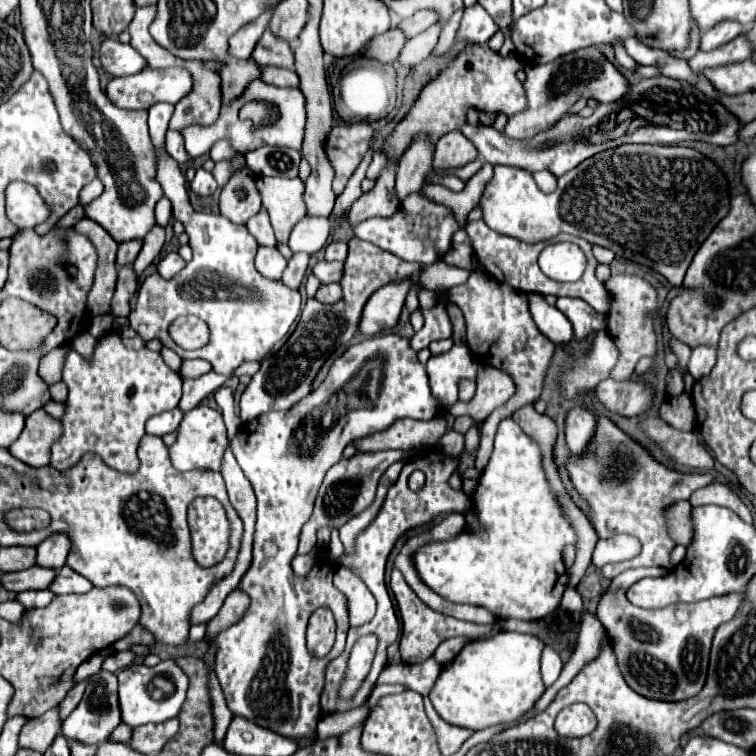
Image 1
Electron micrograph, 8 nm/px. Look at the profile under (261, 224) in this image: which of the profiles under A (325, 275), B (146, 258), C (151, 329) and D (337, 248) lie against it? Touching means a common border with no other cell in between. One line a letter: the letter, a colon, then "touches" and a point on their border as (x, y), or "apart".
A: apart
B: apart
C: touches (251, 234)
D: apart

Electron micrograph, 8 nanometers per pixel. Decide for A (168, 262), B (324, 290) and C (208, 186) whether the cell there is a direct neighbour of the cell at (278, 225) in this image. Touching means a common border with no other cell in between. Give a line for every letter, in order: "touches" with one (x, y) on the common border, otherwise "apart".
A: apart
B: apart
C: apart

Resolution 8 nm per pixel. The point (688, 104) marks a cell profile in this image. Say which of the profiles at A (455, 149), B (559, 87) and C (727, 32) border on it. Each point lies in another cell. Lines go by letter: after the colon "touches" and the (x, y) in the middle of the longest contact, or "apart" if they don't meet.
A: touches (470, 141)
B: touches (537, 133)
C: apart

